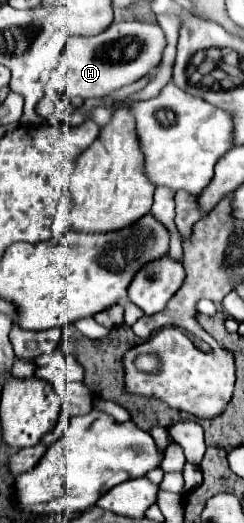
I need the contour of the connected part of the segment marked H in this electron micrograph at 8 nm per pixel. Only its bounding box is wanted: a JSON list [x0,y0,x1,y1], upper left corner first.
[41,21,165,107]

